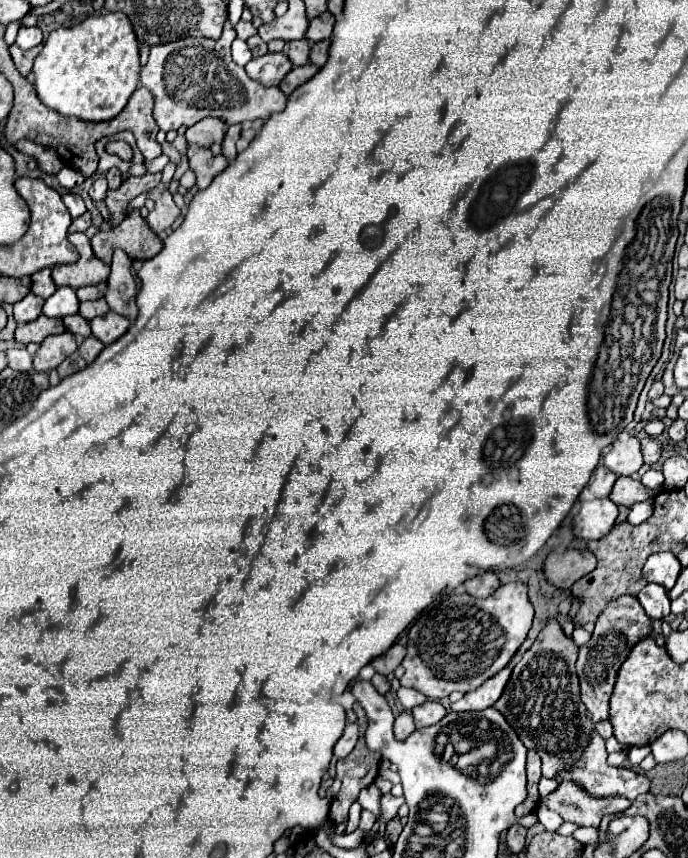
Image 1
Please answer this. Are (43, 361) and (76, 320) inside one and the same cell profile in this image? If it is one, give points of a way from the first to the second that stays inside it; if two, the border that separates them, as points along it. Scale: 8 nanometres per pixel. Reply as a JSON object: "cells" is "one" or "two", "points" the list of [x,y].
{"cells":"two","points":[[67,331],[70,331],[75,336],[75,339],[79,341]]}

